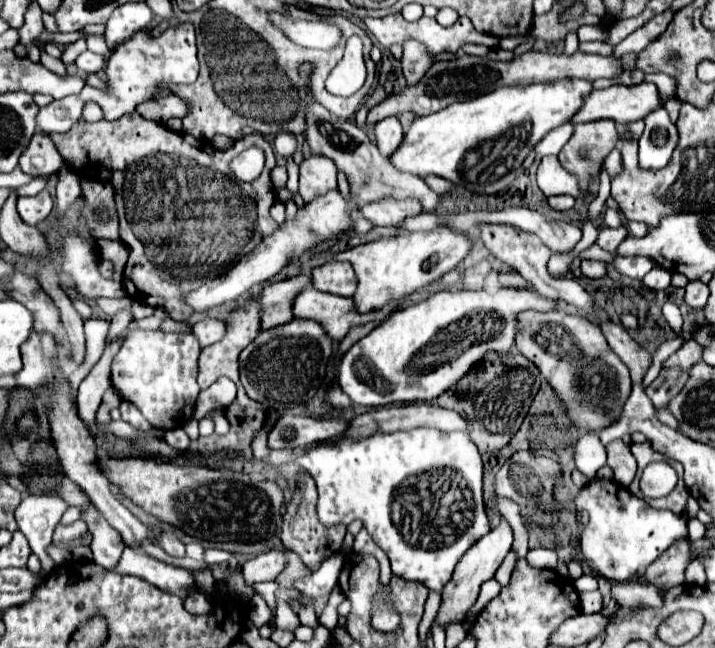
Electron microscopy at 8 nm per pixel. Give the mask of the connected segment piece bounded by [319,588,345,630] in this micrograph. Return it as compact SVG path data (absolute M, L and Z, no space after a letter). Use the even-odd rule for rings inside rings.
M335 588L333 594L329 594L329 600L327 600L327 604L325 604L325 608L323 608L321 616L319 616L319 622L321 622L325 628L331 630L333 626L339 624L337 608L339 608L339 604L341 604L343 600L345 600L345 596L341 596L341 588Z

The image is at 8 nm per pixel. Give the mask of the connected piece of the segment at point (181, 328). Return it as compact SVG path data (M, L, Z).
M165 318L161 322L161 330L165 330L165 332L191 332L191 326L189 326L189 322L177 322L177 320Z

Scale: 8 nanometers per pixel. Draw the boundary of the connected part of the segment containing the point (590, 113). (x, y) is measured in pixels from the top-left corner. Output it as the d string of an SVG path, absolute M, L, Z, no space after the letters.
M637 84L637 86L609 86L603 90L589 92L581 112L573 116L573 124L593 122L611 118L617 124L633 122L645 118L659 106L657 86L655 84Z

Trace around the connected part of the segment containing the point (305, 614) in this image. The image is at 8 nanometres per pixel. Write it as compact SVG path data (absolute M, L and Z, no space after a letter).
M293 598L289 600L289 606L291 606L293 612L299 616L299 622L301 622L301 624L311 626L311 628L315 628L315 626L319 624L313 608L305 608L305 604L297 604L297 600L293 600Z

